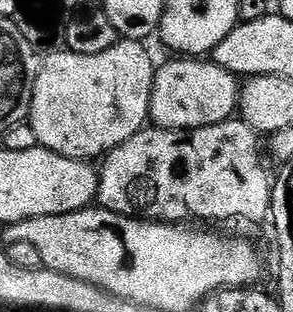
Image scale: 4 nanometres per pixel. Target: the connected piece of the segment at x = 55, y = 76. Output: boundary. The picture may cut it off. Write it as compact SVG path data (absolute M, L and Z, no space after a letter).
M121 39L113 47L109 47L109 51L101 51L101 55L77 55L70 51L56 51L50 54L39 67L37 83L33 87L33 103L29 118L29 124L33 127L33 135L37 135L39 145L57 155L65 155L69 159L94 162L96 159L102 159L107 154L112 153L118 145L125 143L125 139L133 139L133 135L141 132L148 124L151 116L151 92L153 91L153 79L157 68L156 62L151 62L151 57L147 54L147 47L142 41L124 41Z

